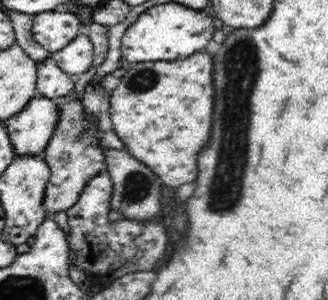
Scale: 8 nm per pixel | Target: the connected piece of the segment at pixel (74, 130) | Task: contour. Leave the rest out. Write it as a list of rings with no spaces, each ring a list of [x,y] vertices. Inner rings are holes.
[[[76,90],[69,94],[68,101],[57,105],[58,123],[52,138],[42,153],[44,162],[50,166],[51,176],[45,189],[44,208],[48,215],[66,212],[74,205],[86,184],[98,174],[107,171],[105,155],[108,147],[101,146],[100,139],[106,131],[101,131],[99,119],[87,115],[84,100],[76,96]]]

